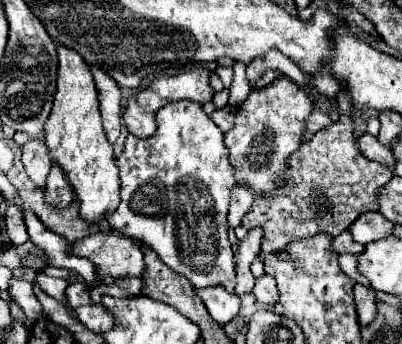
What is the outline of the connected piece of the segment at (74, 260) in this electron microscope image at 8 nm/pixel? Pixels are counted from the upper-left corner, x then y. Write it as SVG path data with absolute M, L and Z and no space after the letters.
M20 205L20 209L24 213L24 223L26 223L30 241L48 255L50 265L76 271L88 285L98 285L96 283L96 267L92 263L88 263L88 259L72 255L70 243L64 237L56 235L54 231L46 229L44 223L34 215L34 211L24 209L22 205Z

